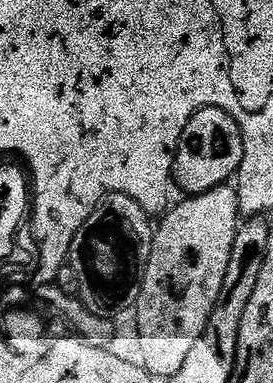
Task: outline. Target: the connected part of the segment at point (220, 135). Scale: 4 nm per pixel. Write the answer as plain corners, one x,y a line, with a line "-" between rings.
200,108
190,118
190,122
182,130
182,138
176,144
176,155
172,162
171,175
174,184
188,196
200,196
203,192
209,192
215,188
227,185
228,180
240,168
240,163
245,163
244,143
242,142
242,130
230,114
226,114
220,108

